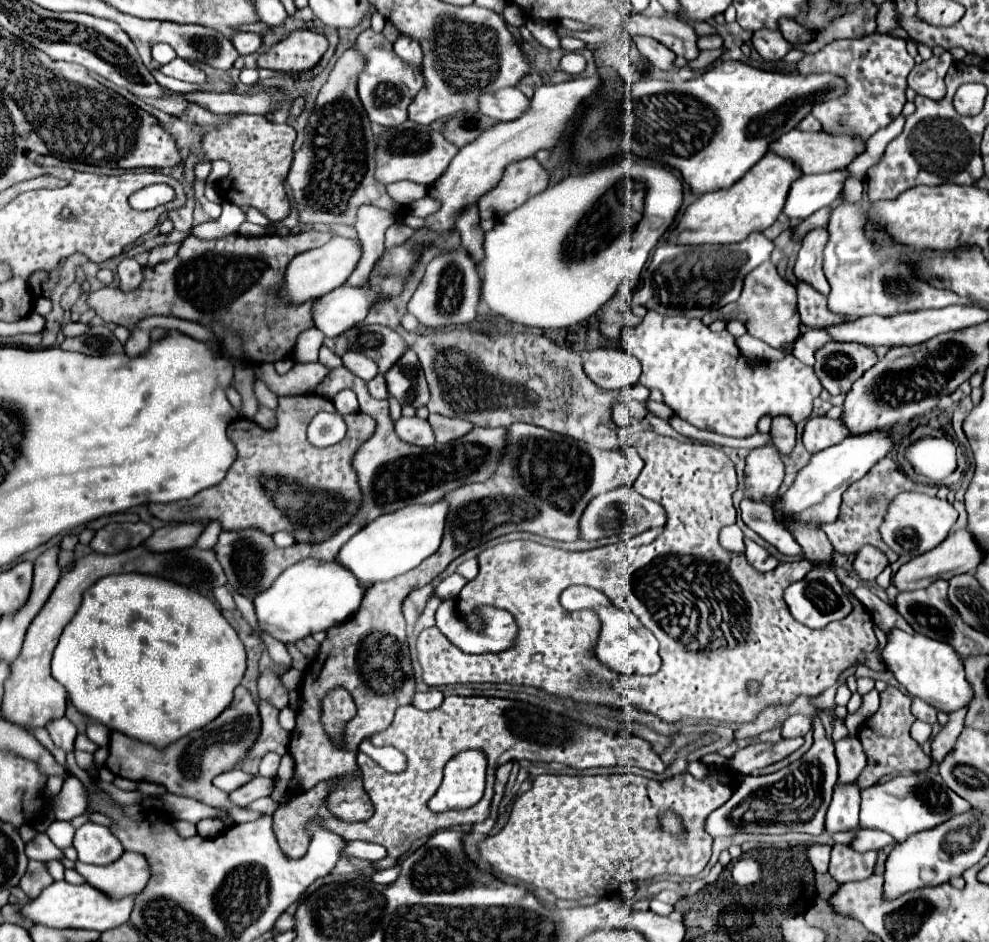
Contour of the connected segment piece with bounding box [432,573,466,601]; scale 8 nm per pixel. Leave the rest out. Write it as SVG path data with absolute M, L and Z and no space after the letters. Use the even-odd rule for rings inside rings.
M454 573L454 575L446 577L444 581L440 581L440 585L434 589L432 597L438 597L438 599L446 601L448 597L456 597L464 585L466 585L466 579L460 577L458 573Z

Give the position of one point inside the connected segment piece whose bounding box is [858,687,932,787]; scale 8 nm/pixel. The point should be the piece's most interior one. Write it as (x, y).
(886, 739)

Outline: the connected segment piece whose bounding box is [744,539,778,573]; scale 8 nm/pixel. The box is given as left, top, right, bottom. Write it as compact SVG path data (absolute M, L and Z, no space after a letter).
M746 539L746 551L744 551L744 555L746 555L748 563L750 563L754 569L758 569L760 573L772 571L772 569L778 565L778 561L776 561L772 555L768 555L768 551L766 551L764 547L756 545L756 543L750 541L750 539Z

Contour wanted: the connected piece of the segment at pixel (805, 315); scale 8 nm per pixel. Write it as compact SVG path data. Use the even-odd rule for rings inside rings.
M798 281L796 291L798 291L798 313L804 325L824 327L842 321L844 315L830 313L826 305L826 297L822 297L822 293L818 293L812 285L806 285L806 281Z

